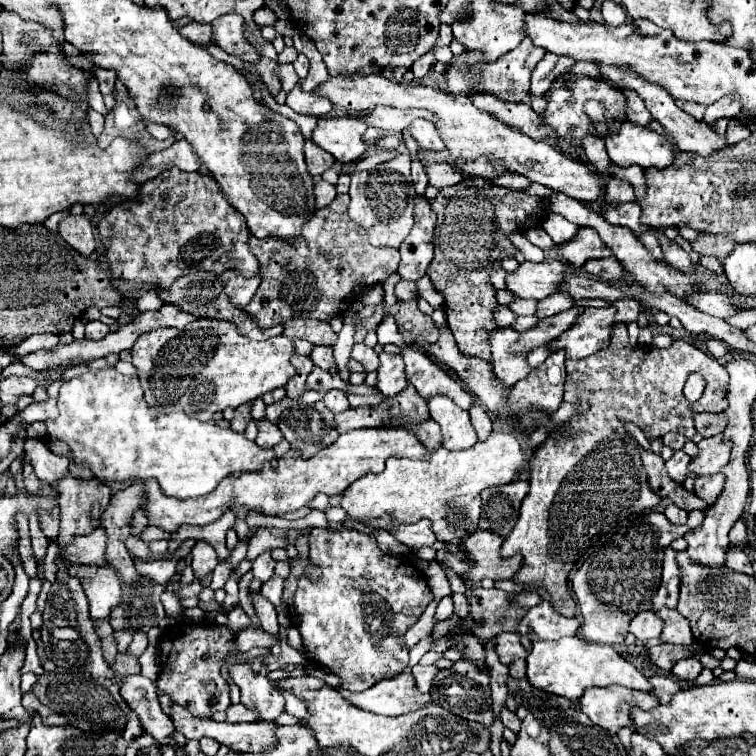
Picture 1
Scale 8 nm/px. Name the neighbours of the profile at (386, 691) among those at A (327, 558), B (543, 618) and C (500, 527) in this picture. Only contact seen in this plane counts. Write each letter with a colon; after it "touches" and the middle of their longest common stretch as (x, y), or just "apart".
A: touches (372, 685)
B: apart
C: apart

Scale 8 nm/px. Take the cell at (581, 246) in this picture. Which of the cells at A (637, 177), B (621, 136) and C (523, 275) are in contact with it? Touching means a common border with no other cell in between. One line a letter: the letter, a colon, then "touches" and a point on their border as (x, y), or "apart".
A: apart
B: apart
C: touches (562, 261)

